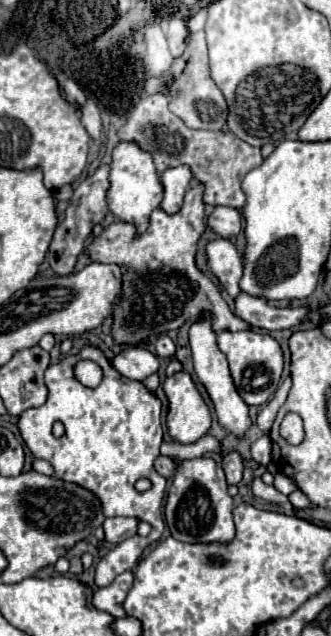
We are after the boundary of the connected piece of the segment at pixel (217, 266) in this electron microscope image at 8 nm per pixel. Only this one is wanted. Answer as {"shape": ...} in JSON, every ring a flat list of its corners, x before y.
{"shape":[[214,239,206,245,206,257,210,271,218,277,230,297,240,293,238,281,242,277,242,257,234,243,228,239]]}

